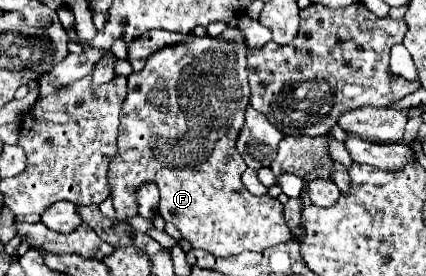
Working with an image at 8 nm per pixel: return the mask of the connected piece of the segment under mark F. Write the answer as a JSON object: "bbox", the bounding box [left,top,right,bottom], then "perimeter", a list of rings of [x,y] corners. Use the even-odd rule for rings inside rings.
{"bbox":[109,36,291,256],"perimeter":[[[193,36],[189,44],[179,44],[179,46],[167,46],[155,54],[151,54],[151,58],[147,60],[147,66],[141,72],[131,74],[127,80],[127,98],[123,102],[121,108],[121,126],[119,126],[119,138],[117,138],[117,148],[119,152],[115,154],[115,158],[109,164],[109,184],[111,184],[111,196],[113,196],[113,206],[115,206],[115,218],[117,220],[129,220],[133,216],[133,194],[139,186],[143,184],[157,184],[159,192],[161,192],[161,216],[165,218],[165,222],[171,222],[177,226],[177,230],[183,234],[185,240],[189,240],[193,244],[193,248],[201,248],[211,252],[213,256],[233,256],[239,254],[243,250],[253,250],[253,252],[263,252],[269,246],[281,244],[285,240],[291,240],[291,232],[283,220],[281,208],[283,204],[277,199],[266,194],[265,196],[253,196],[241,182],[241,176],[245,172],[245,162],[241,158],[241,154],[235,148],[239,130],[243,126],[245,120],[245,108],[249,106],[249,84],[247,84],[247,46],[243,42],[233,44],[233,42],[225,42],[219,38],[211,38],[211,36]]]}

